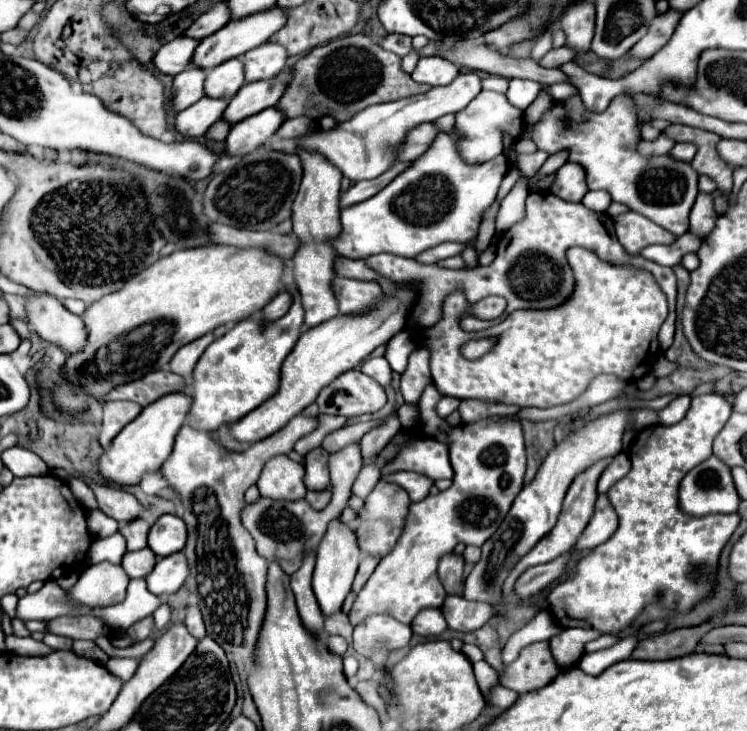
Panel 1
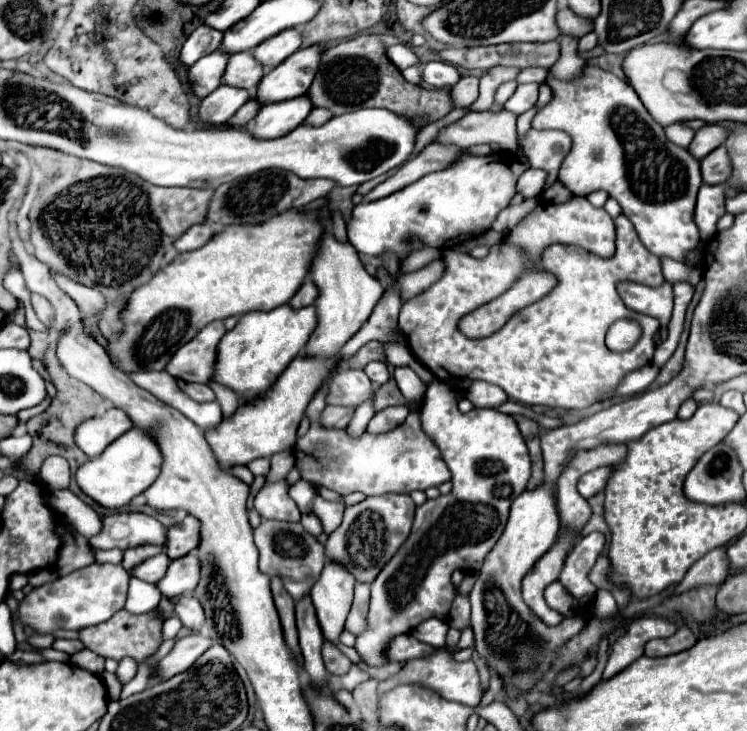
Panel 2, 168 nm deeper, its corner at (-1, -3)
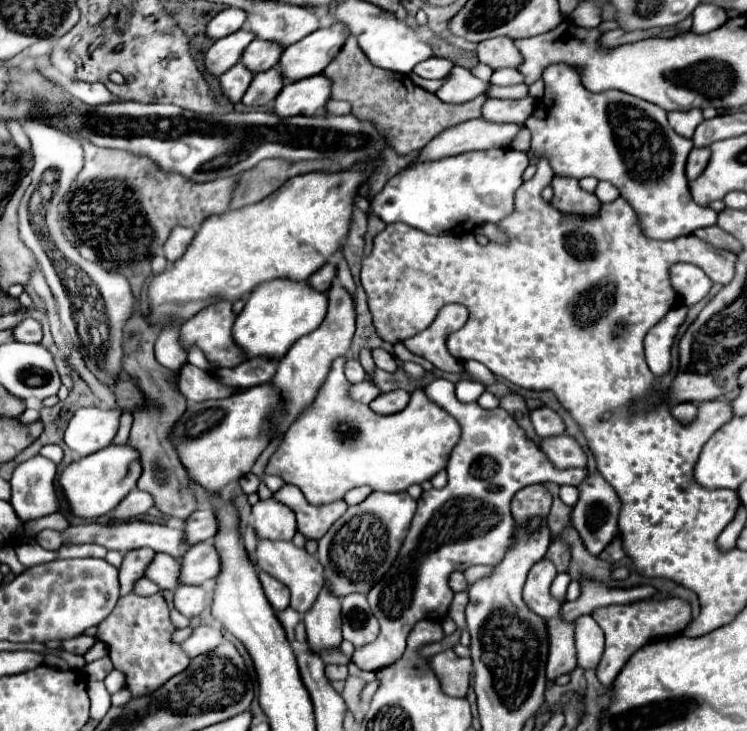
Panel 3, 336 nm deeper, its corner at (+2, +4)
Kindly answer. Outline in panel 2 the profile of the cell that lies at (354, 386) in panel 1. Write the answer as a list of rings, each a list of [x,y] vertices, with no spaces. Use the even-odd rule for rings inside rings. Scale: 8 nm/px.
[[[342,368],[330,382],[326,402],[330,406],[358,408],[362,402],[374,396],[374,384],[364,374],[364,370]]]

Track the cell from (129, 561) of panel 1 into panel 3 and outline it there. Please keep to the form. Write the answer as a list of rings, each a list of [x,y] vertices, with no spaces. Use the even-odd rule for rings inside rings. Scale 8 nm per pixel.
[[[157,553],[155,561],[147,567],[147,577],[155,581],[161,589],[175,589],[179,585],[179,571],[179,561],[175,561],[171,555]]]

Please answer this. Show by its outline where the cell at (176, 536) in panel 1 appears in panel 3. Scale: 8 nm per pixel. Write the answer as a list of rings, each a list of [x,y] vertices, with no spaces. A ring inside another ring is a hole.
[[[199,509],[187,519],[187,541],[189,545],[213,539],[217,533],[217,517],[213,509]]]

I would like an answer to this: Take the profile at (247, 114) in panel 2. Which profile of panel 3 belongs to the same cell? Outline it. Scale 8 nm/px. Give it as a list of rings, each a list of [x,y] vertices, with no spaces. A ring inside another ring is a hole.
[[[271,67],[259,75],[255,75],[255,79],[251,81],[247,93],[243,95],[243,103],[245,105],[271,105],[275,101],[275,97],[279,95],[279,91],[283,89],[285,79],[279,73],[277,67]]]

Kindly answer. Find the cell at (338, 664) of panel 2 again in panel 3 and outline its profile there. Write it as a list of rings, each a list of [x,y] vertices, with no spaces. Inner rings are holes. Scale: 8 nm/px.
[[[327,665],[325,667],[325,677],[329,681],[343,681],[343,679],[347,679],[347,665]]]

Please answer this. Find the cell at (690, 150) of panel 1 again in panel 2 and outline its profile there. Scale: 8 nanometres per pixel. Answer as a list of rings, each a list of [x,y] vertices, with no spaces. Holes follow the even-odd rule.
[[[704,126],[696,132],[694,140],[688,146],[688,152],[696,158],[702,160],[704,156],[708,156],[712,150],[716,150],[722,142],[726,140],[726,134],[722,132],[722,128],[718,126]]]

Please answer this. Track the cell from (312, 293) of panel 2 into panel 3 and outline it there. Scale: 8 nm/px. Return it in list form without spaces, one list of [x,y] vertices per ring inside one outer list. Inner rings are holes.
[[[327,263],[327,265],[323,265],[319,271],[315,271],[311,277],[309,277],[309,283],[311,283],[311,287],[315,287],[317,291],[327,291],[327,289],[331,289],[331,285],[335,283],[335,279],[337,279],[337,267],[335,267],[335,263]]]

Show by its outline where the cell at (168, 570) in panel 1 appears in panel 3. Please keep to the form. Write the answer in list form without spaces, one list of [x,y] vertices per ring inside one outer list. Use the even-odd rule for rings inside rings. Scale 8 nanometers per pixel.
[[[211,541],[191,545],[181,559],[181,583],[201,585],[221,571],[221,559]]]

